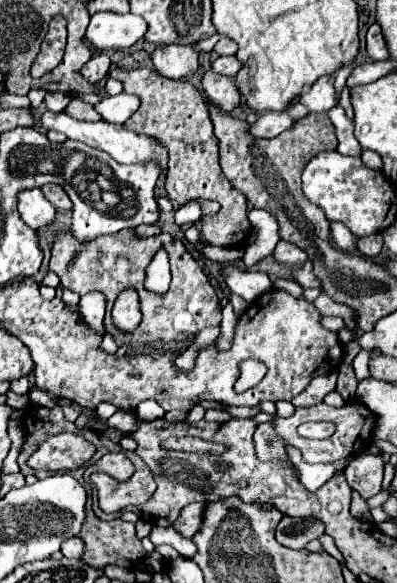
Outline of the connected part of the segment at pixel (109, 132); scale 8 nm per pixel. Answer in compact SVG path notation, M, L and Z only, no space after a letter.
M44 112L42 118L40 118L40 128L44 132L50 132L50 130L56 130L56 132L62 132L66 134L70 140L78 140L78 142L84 142L92 148L98 148L98 150L104 150L108 152L116 162L156 162L162 170L162 174L166 174L168 170L168 150L166 146L158 140L158 138L152 138L152 136L144 136L144 134L136 134L136 132L130 132L130 130L124 130L122 126L112 126L108 122L80 122L80 120L74 120L70 118L68 114L60 112Z

